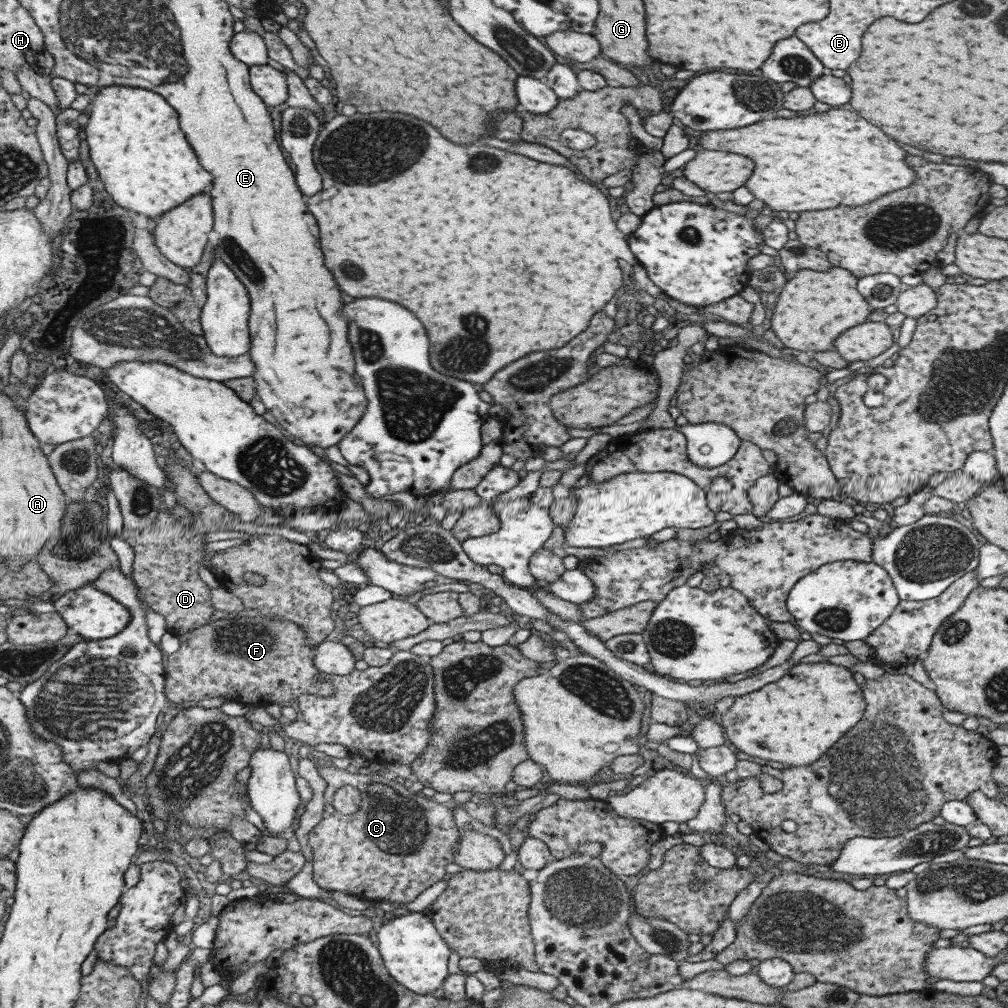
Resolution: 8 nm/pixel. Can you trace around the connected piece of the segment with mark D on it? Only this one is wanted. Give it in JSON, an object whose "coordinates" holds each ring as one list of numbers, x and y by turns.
{"coordinates":[[160,511,151,526,136,530,124,528,120,537,134,550,131,578,143,593,148,607,164,617,168,632,182,635,209,622,215,609,210,600,211,588,198,575,200,565,207,565,212,556,203,551,204,533,188,531,180,524,180,519]]}

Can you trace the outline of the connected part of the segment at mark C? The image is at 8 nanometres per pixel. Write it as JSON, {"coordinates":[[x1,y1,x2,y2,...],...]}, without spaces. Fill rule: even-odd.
{"coordinates":[[317,762,317,765,318,772,326,784,323,790,324,818,308,834,308,843,314,857,313,879,320,888,330,891,340,890,363,899,386,900,404,906,445,877,446,866,454,863,452,845,459,839,459,829,453,818,454,811,433,799,426,798,423,794,412,792,394,776,350,773,346,769,326,766,323,762],[346,785,353,786,361,792,363,804,356,814,344,815,333,808,334,793]]}

